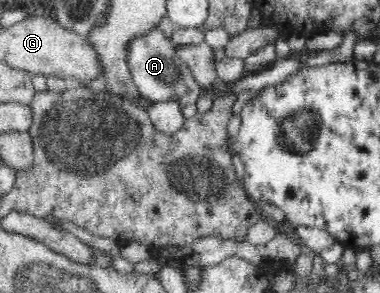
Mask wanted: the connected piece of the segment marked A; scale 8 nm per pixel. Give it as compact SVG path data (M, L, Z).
M152 28L150 32L135 37L127 44L127 67L130 69L131 79L142 93L142 99L150 103L172 101L183 109L188 104L197 103L203 87L197 84L186 63L181 61L175 46L160 28Z

